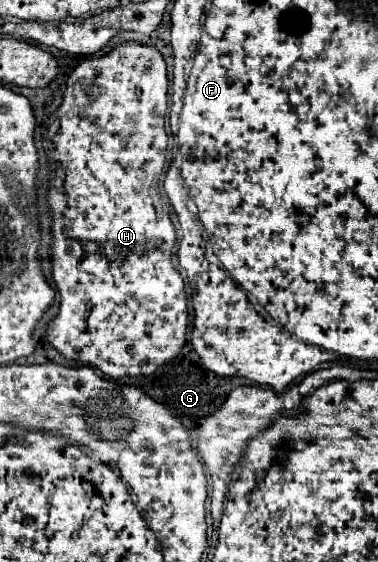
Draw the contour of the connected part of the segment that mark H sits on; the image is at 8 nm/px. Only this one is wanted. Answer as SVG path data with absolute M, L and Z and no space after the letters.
M124 43L110 51L110 55L104 55L100 59L84 59L68 77L64 103L58 108L61 116L58 116L59 128L53 141L55 150L52 153L52 161L60 160L65 172L64 195L55 193L52 185L48 189L48 203L54 211L54 247L52 247L52 277L56 281L56 287L60 291L60 311L58 317L48 325L48 341L54 349L58 349L66 359L74 359L82 365L94 367L102 371L108 377L122 377L122 375L152 375L160 365L174 359L184 343L186 343L186 327L188 327L188 303L186 303L186 291L182 275L172 265L172 247L176 243L176 231L170 221L168 213L168 201L160 195L160 177L164 169L166 159L166 129L164 129L164 115L168 107L168 75L166 75L166 63L158 49L138 43Z

